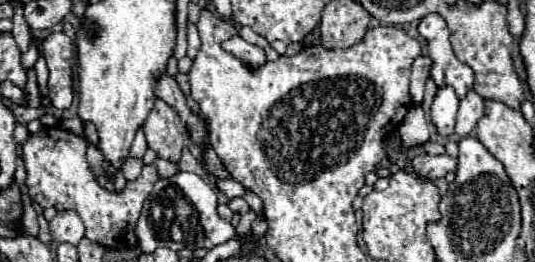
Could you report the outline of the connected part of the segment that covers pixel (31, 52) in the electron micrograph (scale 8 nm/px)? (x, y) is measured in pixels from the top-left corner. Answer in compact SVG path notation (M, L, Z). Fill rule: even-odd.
M32 44L24 54L22 54L22 68L26 68L26 72L34 66L34 62L38 60L38 44Z

